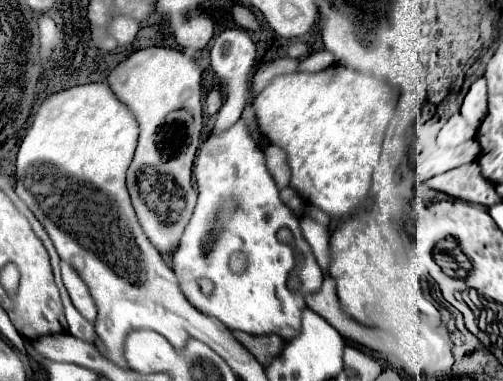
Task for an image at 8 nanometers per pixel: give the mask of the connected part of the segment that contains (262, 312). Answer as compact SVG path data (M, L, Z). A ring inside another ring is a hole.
M239 119L231 129L223 133L211 133L201 143L193 161L193 175L197 179L199 199L193 217L187 223L187 229L183 231L181 243L173 253L173 271L181 283L181 291L187 295L191 305L221 319L233 331L245 331L251 335L277 333L287 341L293 339L297 335L295 331L301 329L305 295L315 293L321 287L323 271L319 271L319 265L307 241L303 245L303 239L297 239L303 237L299 219L279 199L279 189L265 167L265 155L257 141L249 137L249 129L243 119ZM205 147L221 147L221 151ZM283 227L287 227L293 235L293 243L285 245L299 243L299 255L305 257L305 261L299 261L299 267L291 273L301 283L295 291L287 287L291 275L287 275L279 283L273 283L271 287L271 279L275 279L275 273L271 275L267 245L277 239L277 231ZM235 251L243 251L247 257L247 269L243 273L233 273L229 269L229 257Z

